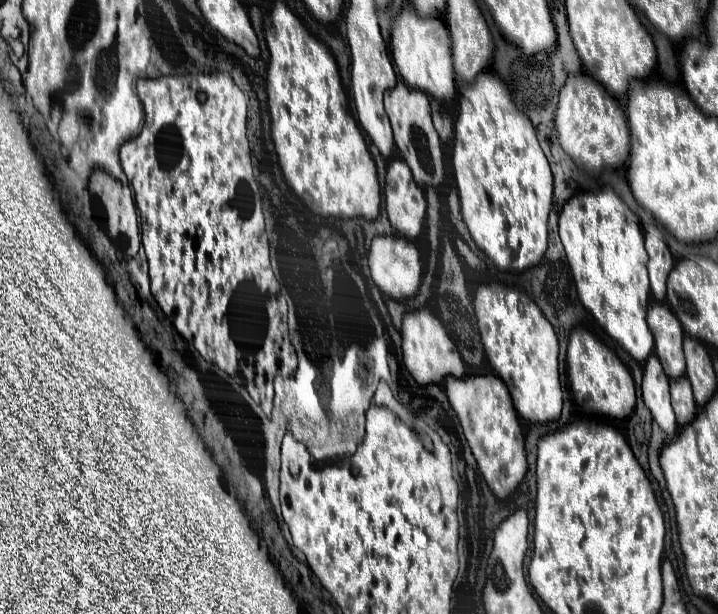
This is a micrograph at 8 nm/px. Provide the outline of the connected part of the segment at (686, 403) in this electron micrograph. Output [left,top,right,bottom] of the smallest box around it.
[670,378,696,428]

